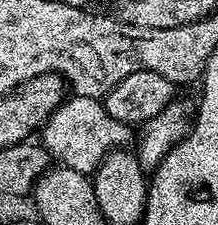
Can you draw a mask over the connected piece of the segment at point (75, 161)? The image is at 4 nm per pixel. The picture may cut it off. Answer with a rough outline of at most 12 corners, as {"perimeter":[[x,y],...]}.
{"perimeter":[[65,100],[42,126],[63,168],[95,174],[129,144],[103,100]]}

